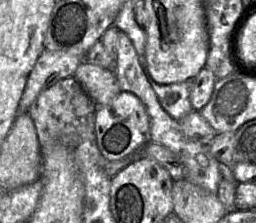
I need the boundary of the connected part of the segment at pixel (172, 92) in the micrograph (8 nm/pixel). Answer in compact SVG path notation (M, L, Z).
M144 70L162 108L177 122L192 111L190 103L191 81L183 81L170 85L158 84L149 73Z

